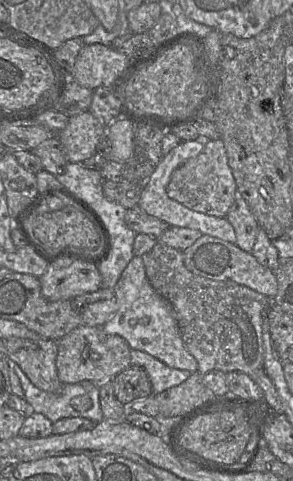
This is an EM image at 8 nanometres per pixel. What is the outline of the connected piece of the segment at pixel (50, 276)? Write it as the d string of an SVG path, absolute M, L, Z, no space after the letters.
M68 258L48 264L39 281L41 293L48 301L72 300L101 288L98 266Z

